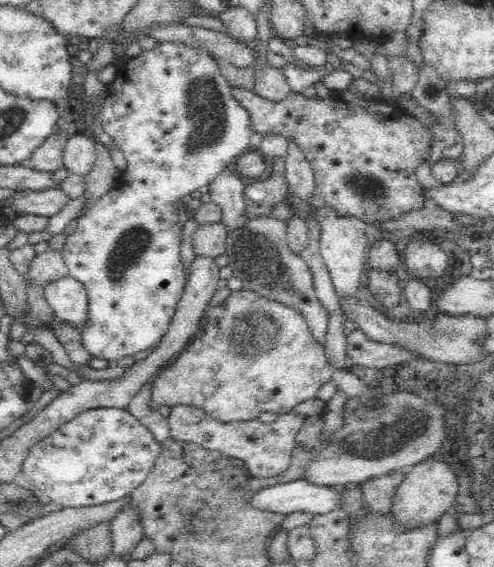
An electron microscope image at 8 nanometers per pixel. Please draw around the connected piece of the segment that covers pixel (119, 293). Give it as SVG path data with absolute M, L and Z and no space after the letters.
M162 42L151 50L143 51L133 58L126 58L123 66L116 69L116 77L113 82L107 86L106 99L100 110L100 122L105 131L117 145L117 150L121 151L127 160L127 169L119 173L118 181L116 181L110 191L105 193L100 201L83 216L78 218L77 228L67 236L63 245L61 254L63 261L68 269L68 276L84 284L88 295L88 313L86 318L88 321L81 333L81 344L85 350L93 357L102 358L114 363L123 358L123 356L133 356L137 352L143 352L147 348L155 348L158 342L165 336L169 323L173 318L177 303L183 296L186 284L187 270L183 267L179 252L181 244L181 225L176 214L176 207L182 206L181 199L184 196L192 194L195 196L197 190L203 191L207 189L209 184L227 168L231 160L237 159L241 154L251 152L251 138L255 134L251 126L251 117L249 113L235 100L230 89L230 83L225 76L217 68L212 54L206 50L195 48L183 43Z

